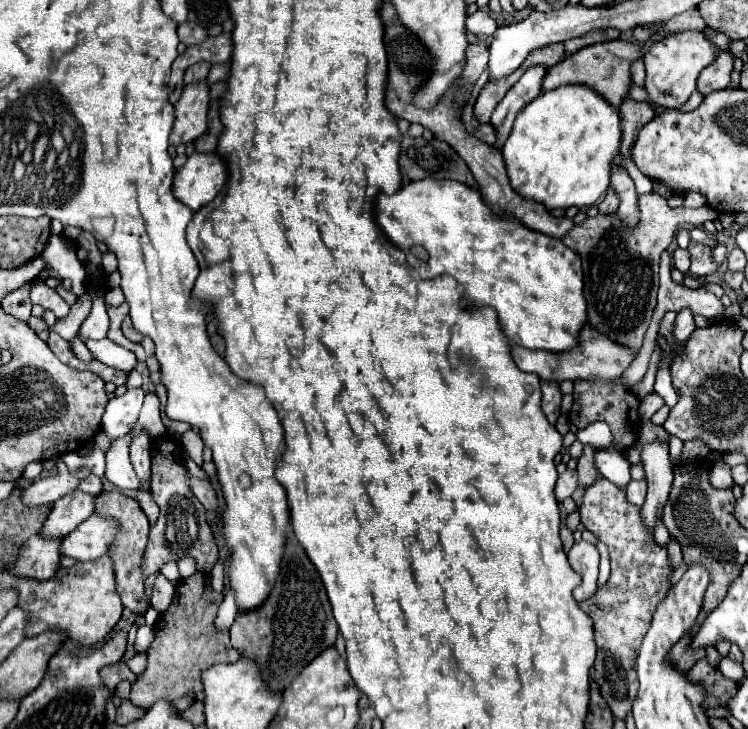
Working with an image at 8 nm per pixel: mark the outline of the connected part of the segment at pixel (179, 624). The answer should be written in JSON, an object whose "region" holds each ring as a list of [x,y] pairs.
{"region":[[[197,572],[177,586],[173,606],[169,606],[169,610],[163,612],[153,626],[155,640],[147,650],[147,668],[131,684],[129,700],[135,706],[149,710],[157,700],[167,700],[173,710],[183,712],[187,704],[195,700],[195,692],[203,690],[203,670],[221,662],[231,664],[239,660],[241,654],[235,652],[229,644],[229,632],[219,632],[213,628],[213,620],[221,602],[223,594],[211,588],[207,574]]]}

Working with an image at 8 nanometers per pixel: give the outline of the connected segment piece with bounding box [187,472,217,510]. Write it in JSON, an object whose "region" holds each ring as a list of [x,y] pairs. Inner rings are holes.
{"region":[[[187,472],[187,484],[195,494],[195,498],[205,506],[205,510],[217,510],[217,496],[207,480],[199,480]]]}

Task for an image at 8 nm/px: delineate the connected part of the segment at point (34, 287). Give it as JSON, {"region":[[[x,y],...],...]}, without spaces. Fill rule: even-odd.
{"region":[[[35,278],[31,284],[31,300],[33,300],[33,304],[39,304],[39,306],[51,310],[57,316],[57,320],[61,320],[69,314],[69,304],[53,288],[45,286],[45,282],[41,278]]]}

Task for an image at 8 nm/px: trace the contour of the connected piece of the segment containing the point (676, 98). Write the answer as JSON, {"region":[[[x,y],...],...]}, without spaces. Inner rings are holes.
{"region":[[[703,30],[695,32],[681,32],[681,34],[671,34],[659,42],[653,42],[647,54],[643,56],[645,60],[645,90],[649,96],[649,102],[661,106],[661,108],[679,108],[681,104],[687,102],[691,92],[695,92],[695,82],[699,72],[715,60],[715,44],[711,44]]]}

